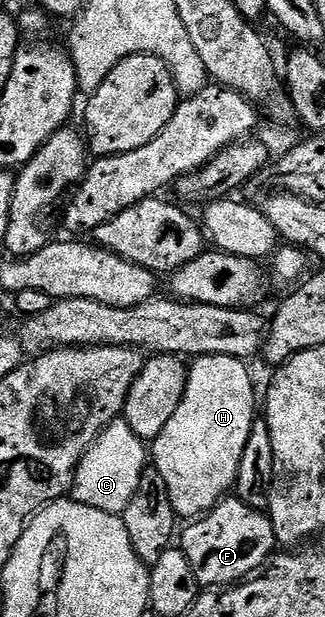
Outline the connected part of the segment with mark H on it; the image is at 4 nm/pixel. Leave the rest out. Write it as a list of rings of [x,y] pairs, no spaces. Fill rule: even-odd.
[[[203,356],[192,359],[189,379],[183,400],[175,408],[175,416],[167,420],[167,428],[151,442],[151,462],[167,483],[167,496],[178,519],[196,520],[202,514],[216,508],[217,503],[234,489],[239,460],[243,460],[243,448],[247,448],[247,436],[255,421],[253,409],[258,409],[259,394],[253,391],[253,378],[244,361],[231,356]]]

